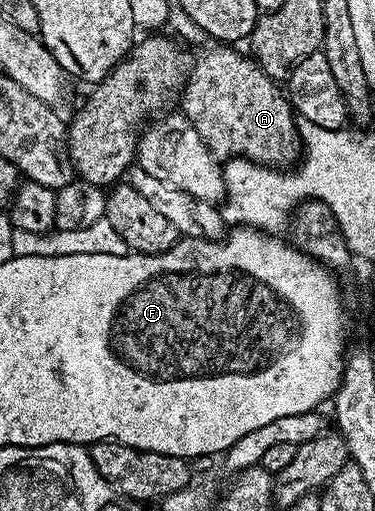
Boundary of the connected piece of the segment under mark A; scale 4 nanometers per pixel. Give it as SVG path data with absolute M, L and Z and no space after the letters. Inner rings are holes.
M214 44L211 50L206 50L198 59L193 59L186 75L186 85L180 91L180 102L182 98L181 113L185 114L187 120L200 132L204 144L211 150L215 158L219 160L229 160L231 158L251 158L253 162L258 162L262 166L272 166L275 168L286 168L299 161L304 150L304 143L298 136L298 122L296 121L296 111L290 105L289 97L284 93L283 87L277 81L265 74L264 68L249 53L241 54L238 48L230 44Z

